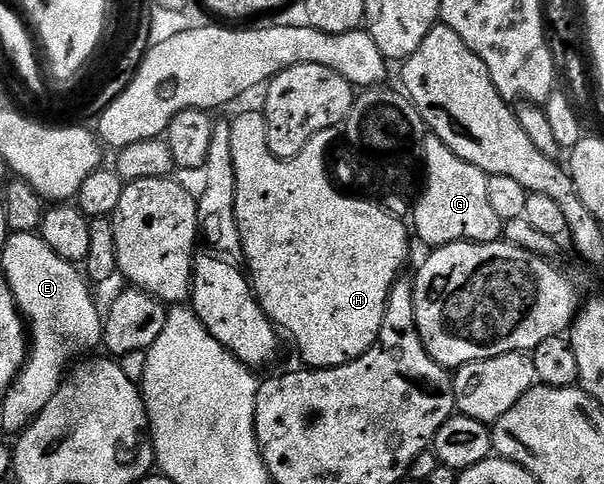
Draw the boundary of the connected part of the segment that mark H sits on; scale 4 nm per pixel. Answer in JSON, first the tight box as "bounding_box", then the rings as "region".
{"bounding_box":[231,111,412,369],"region":[[[262,111],[243,112],[239,117],[234,117],[231,120],[231,129],[233,130],[233,166],[237,174],[237,206],[235,207],[237,210],[237,226],[243,243],[245,268],[249,273],[255,298],[263,308],[263,313],[271,319],[272,324],[278,326],[282,331],[284,328],[295,339],[295,344],[299,347],[304,362],[307,363],[304,365],[308,369],[337,368],[341,364],[347,364],[350,360],[357,359],[378,341],[379,331],[387,313],[387,299],[391,293],[391,288],[396,280],[400,279],[402,272],[399,271],[402,270],[403,263],[406,262],[407,255],[411,252],[412,237],[409,235],[408,225],[406,228],[400,217],[396,216],[394,212],[387,211],[386,207],[380,206],[374,199],[356,198],[339,188],[327,185],[327,180],[323,180],[323,160],[319,160],[319,156],[323,156],[323,143],[325,142],[323,132],[309,138],[305,150],[301,150],[301,154],[297,154],[292,160],[278,160],[267,149],[265,118]]]}

